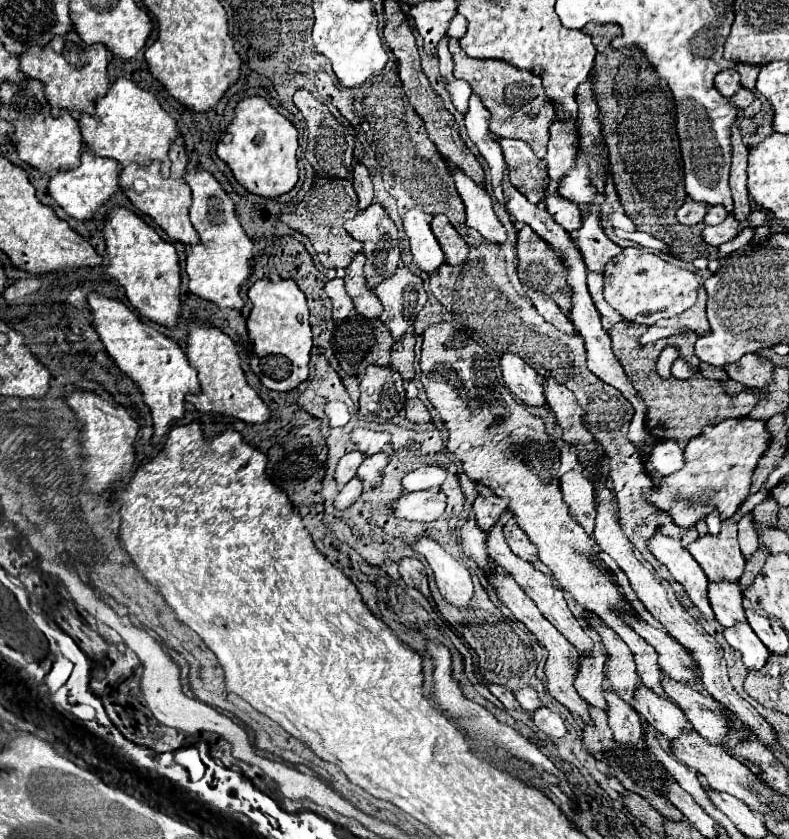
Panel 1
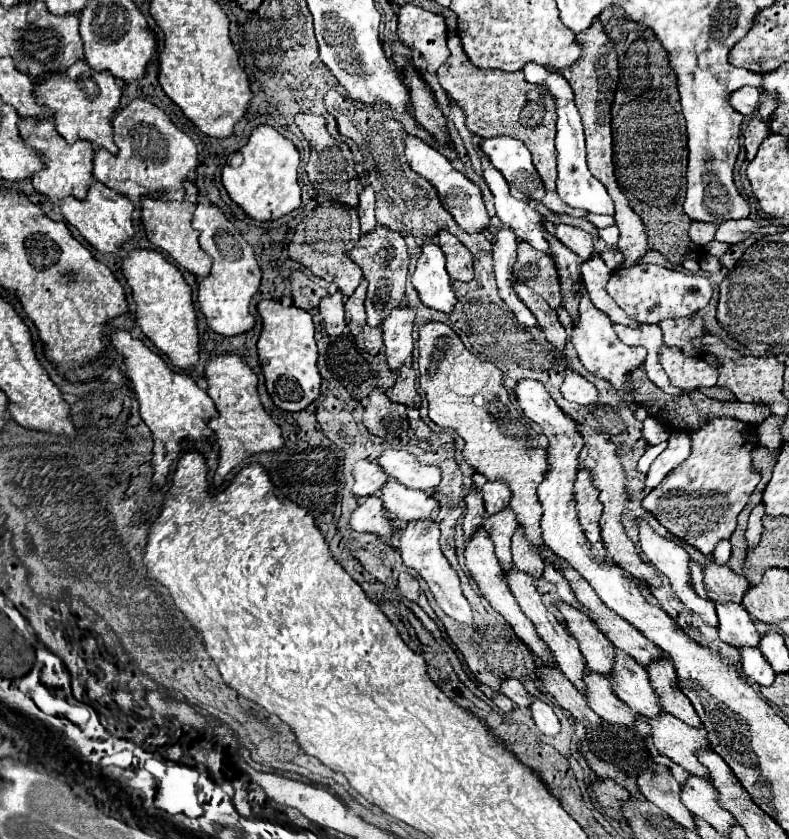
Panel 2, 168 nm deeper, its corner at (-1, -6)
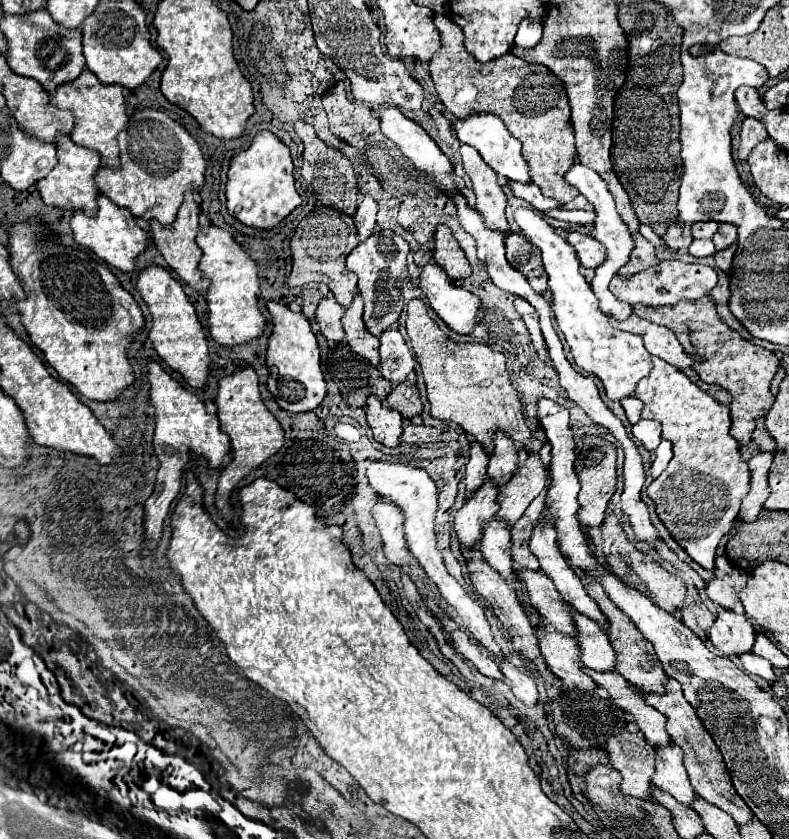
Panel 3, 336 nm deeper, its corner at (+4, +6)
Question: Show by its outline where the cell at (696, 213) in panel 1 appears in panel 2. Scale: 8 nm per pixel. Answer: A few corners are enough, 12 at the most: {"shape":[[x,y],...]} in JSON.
{"shape":[[691,222],[689,238],[707,246],[715,240],[715,224]]}

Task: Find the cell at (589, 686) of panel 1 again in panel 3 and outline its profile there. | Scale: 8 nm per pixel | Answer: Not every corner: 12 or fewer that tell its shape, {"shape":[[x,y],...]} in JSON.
{"shape":[[488,522],[480,540],[484,560],[516,592],[530,624],[544,618],[530,604],[526,584],[514,572],[510,526]]}

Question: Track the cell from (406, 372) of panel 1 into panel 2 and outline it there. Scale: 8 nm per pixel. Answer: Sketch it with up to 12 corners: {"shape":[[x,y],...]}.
{"shape":[[409,364],[395,372],[389,400],[409,408],[421,406],[415,370]]}

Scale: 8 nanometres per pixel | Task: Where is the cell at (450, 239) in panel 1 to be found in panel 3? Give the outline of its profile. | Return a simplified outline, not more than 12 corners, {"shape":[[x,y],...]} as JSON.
{"shape":[[438,226],[434,260],[452,280],[470,276],[470,262],[448,226]]}

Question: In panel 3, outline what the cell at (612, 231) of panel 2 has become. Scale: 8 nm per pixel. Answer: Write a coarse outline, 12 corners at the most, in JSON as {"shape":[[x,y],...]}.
{"shape":[[548,210],[546,216],[572,224],[594,224],[596,214],[584,210]]}

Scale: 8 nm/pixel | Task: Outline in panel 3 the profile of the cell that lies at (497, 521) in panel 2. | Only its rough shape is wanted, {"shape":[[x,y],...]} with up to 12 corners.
{"shape":[[530,454],[498,490],[496,516],[514,524],[544,488]]}

